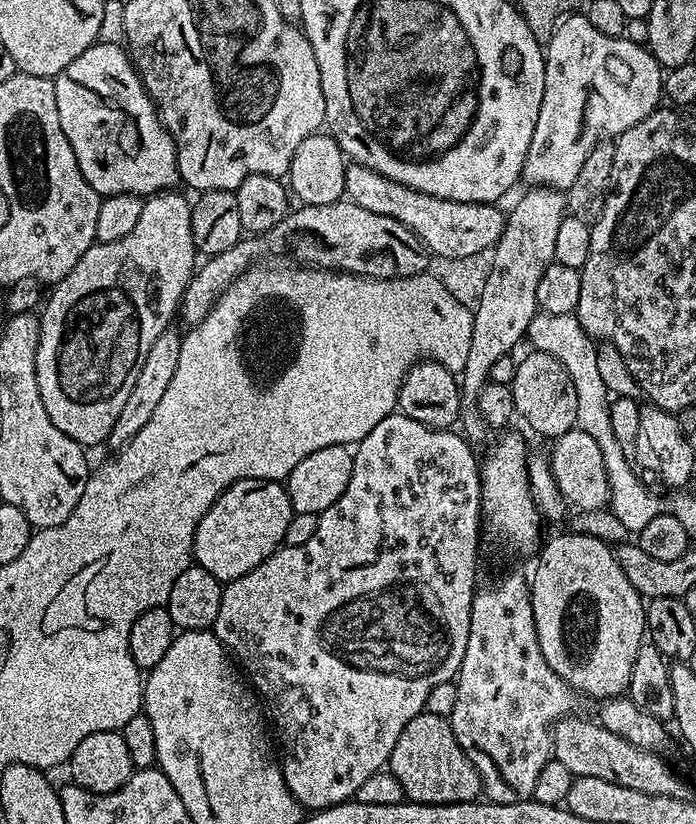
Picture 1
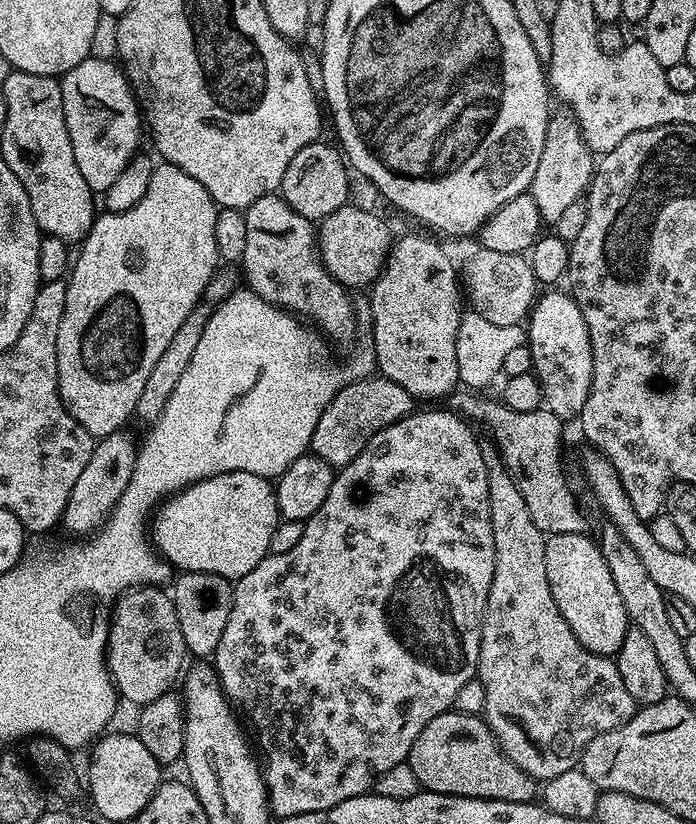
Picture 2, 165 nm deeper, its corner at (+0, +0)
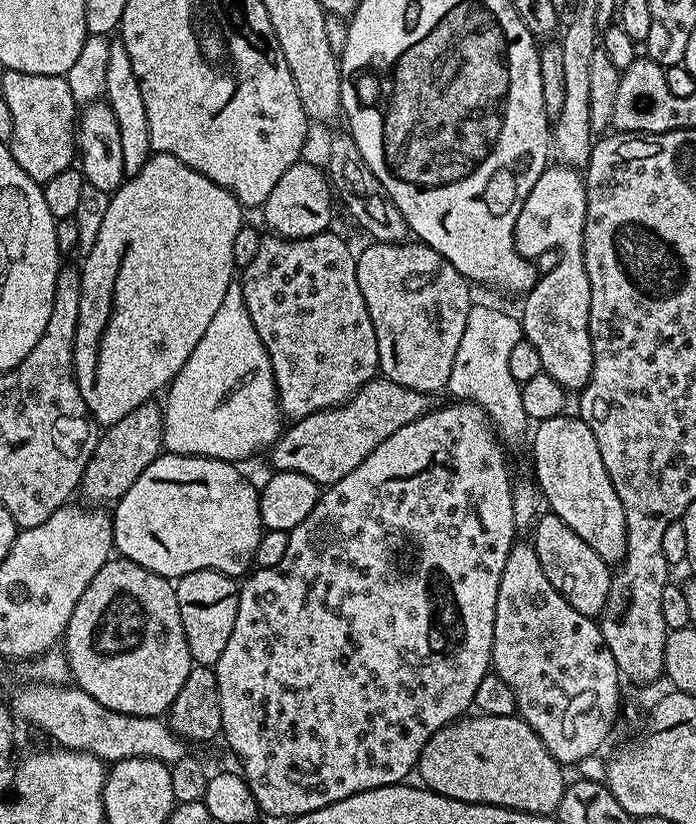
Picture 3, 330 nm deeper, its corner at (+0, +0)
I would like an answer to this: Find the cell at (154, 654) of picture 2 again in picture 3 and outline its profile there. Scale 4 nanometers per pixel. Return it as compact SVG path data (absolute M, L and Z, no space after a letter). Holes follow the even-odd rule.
M109 558L102 566L102 570L98 570L98 574L94 574L94 582L90 582L90 586L86 586L82 598L78 598L78 606L74 606L74 614L70 614L68 628L62 637L62 651L68 660L68 670L75 687L90 694L90 698L98 698L98 702L102 702L102 706L110 706L110 710L118 710L118 714L134 714L135 716L163 717L167 713L168 707L174 702L174 698L178 698L178 690L182 690L182 682L186 682L193 665L182 626L182 614L178 610L178 598L173 581L169 577L154 574L150 570L138 566L134 561L123 558Z

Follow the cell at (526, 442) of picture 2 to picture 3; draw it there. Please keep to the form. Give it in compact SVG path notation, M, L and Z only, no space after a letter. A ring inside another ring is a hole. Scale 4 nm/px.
M377 378L366 382L345 404L327 408L289 423L272 444L272 468L277 472L306 474L314 483L327 486L346 478L390 434L418 422L430 410L429 393L398 386L398 382Z

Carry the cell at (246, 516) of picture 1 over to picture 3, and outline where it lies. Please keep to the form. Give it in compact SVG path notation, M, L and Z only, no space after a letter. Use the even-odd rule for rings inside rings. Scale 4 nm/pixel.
M162 454L154 462L150 462L150 466L146 466L146 470L142 470L142 474L138 474L138 482L134 482L134 486L130 486L130 490L126 490L126 494L122 494L122 498L115 501L114 509L116 508L116 512L113 511L111 513L112 542L115 551L119 553L123 559L132 560L138 566L142 566L146 570L150 570L159 576L179 578L191 572L209 568L211 572L221 572L224 576L233 578L243 577L245 573L253 567L256 559L256 551L258 550L258 542L262 535L262 525L260 523L260 493L257 485L252 485L236 468L239 467L237 467L235 463L227 460L206 458L205 456L174 456L171 454Z

